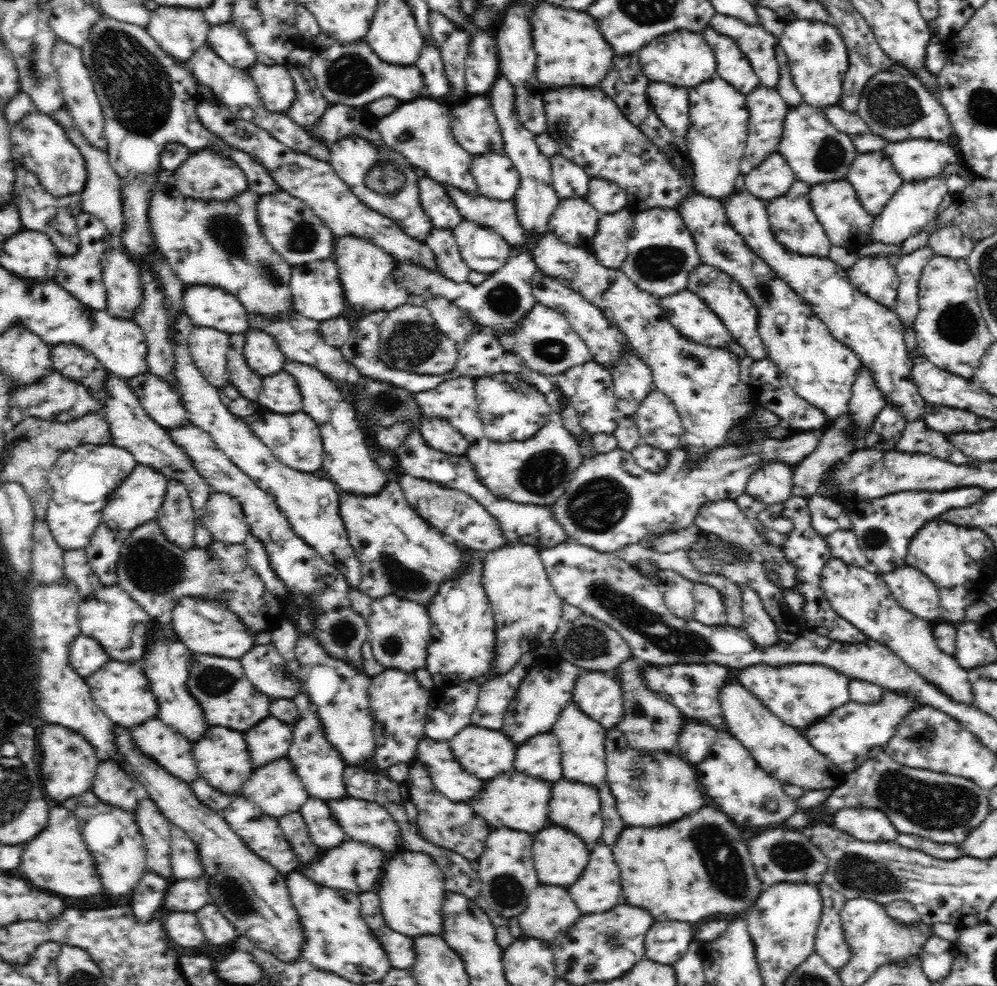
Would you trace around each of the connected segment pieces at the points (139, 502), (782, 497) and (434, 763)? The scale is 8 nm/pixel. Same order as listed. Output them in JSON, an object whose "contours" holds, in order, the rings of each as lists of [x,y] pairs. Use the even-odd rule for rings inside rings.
{"contours":[[[[137,464],[134,470],[118,485],[118,490],[114,490],[110,495],[102,513],[103,523],[111,530],[132,531],[141,524],[155,520],[164,502],[168,481],[156,469]]],[[[762,462],[751,474],[745,492],[767,506],[785,503],[793,495],[793,467],[781,462]]],[[[425,737],[417,745],[414,760],[428,769],[437,792],[452,801],[468,803],[474,794],[482,790],[484,782],[462,770],[462,766],[454,760],[448,741]]]]}

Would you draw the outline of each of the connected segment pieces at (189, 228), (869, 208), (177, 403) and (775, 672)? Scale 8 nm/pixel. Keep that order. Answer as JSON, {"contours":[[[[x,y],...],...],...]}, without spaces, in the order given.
{"contours":[[[[162,168],[156,178],[156,186],[150,196],[148,223],[160,251],[166,256],[172,271],[188,285],[212,285],[236,296],[250,316],[276,317],[288,315],[293,310],[290,293],[292,266],[285,262],[268,243],[258,224],[258,195],[246,189],[240,196],[229,201],[206,203],[200,199],[185,198],[176,192],[174,171]]],[[[882,151],[857,153],[845,176],[866,213],[876,218],[903,183]]],[[[150,372],[140,373],[129,378],[128,385],[148,416],[160,426],[168,430],[189,422],[181,397],[159,376]]],[[[760,663],[738,669],[733,676],[782,722],[798,730],[806,729],[810,722],[851,701],[848,690],[851,678],[821,664],[770,666]]]]}

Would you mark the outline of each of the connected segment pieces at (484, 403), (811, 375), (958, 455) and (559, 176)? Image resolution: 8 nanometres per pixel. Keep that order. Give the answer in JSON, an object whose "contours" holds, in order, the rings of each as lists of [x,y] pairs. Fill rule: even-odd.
{"contours":[[[[498,373],[487,377],[476,377],[474,381],[479,413],[484,425],[484,437],[498,442],[522,442],[532,438],[547,424],[552,410],[546,401],[546,396],[521,375]]],[[[690,192],[678,202],[676,210],[694,239],[701,263],[729,274],[754,303],[758,312],[759,335],[768,358],[784,374],[795,394],[820,409],[826,415],[828,426],[846,414],[852,386],[864,367],[859,356],[834,338],[810,305],[750,249],[742,235],[728,222],[721,199]]],[[[922,418],[908,421],[894,448],[905,453],[931,454],[955,465],[972,462],[945,434],[932,430]]],[[[561,153],[550,157],[551,181],[560,200],[582,198],[588,192],[591,176]]]]}

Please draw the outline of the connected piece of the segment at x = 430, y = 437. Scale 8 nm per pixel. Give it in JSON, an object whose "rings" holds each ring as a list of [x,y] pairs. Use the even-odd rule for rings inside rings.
{"rings":[[[430,416],[424,420],[421,433],[426,444],[443,453],[464,455],[470,446],[470,441],[466,440],[461,432],[458,432],[450,422],[437,416]]]}

